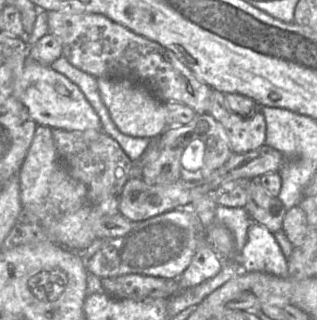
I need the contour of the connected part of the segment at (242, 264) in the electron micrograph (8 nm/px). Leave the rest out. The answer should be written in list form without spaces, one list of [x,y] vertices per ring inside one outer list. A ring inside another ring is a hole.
[[[255,222],[251,223],[246,243],[234,262],[243,272],[256,271],[287,277],[288,260],[275,235],[264,225]]]

